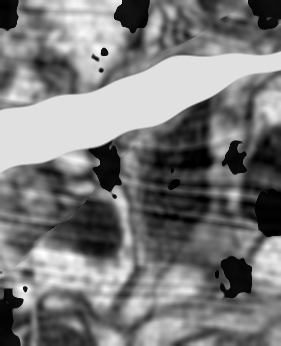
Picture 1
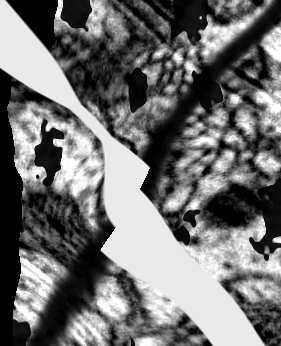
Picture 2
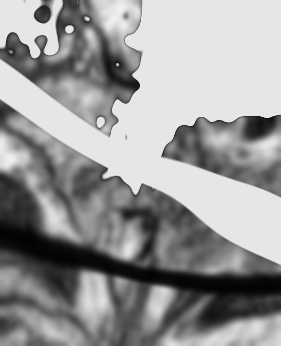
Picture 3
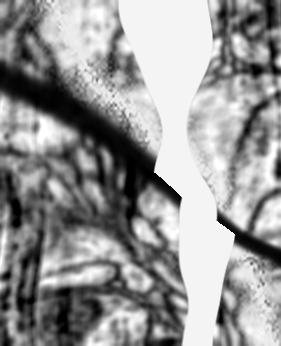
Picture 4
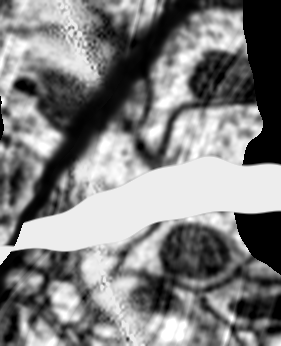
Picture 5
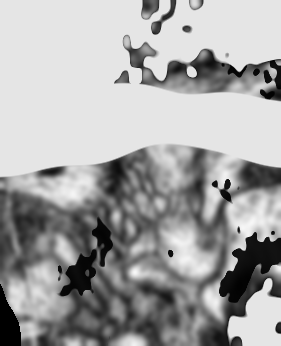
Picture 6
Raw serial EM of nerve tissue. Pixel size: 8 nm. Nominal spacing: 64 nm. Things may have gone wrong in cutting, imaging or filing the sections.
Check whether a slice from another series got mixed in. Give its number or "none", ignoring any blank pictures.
none

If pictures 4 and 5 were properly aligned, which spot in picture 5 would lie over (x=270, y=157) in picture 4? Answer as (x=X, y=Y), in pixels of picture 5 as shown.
(x=176, y=70)

